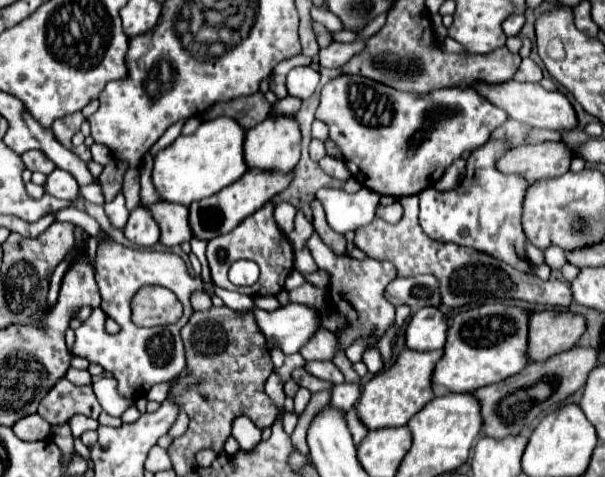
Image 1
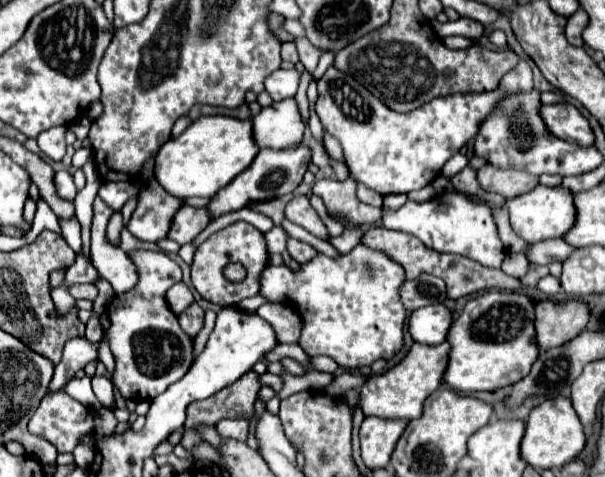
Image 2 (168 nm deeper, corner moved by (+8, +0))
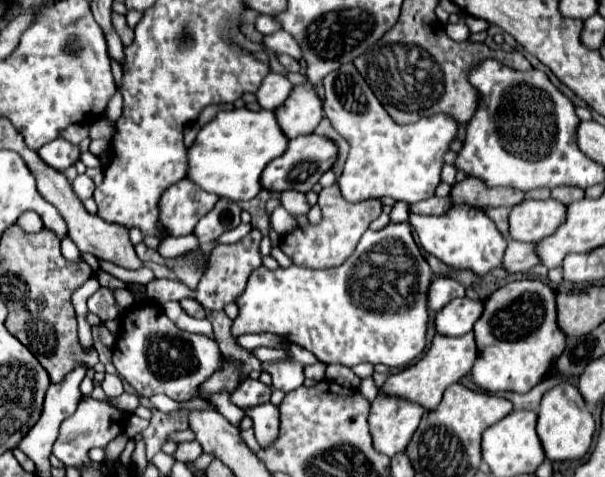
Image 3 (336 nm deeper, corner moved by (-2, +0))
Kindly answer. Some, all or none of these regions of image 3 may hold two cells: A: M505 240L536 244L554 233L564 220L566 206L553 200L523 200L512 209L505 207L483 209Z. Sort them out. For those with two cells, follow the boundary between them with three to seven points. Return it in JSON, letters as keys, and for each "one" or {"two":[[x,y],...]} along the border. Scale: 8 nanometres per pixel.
{"A":{"two":[[510,209],[507,216],[509,238]]}}

